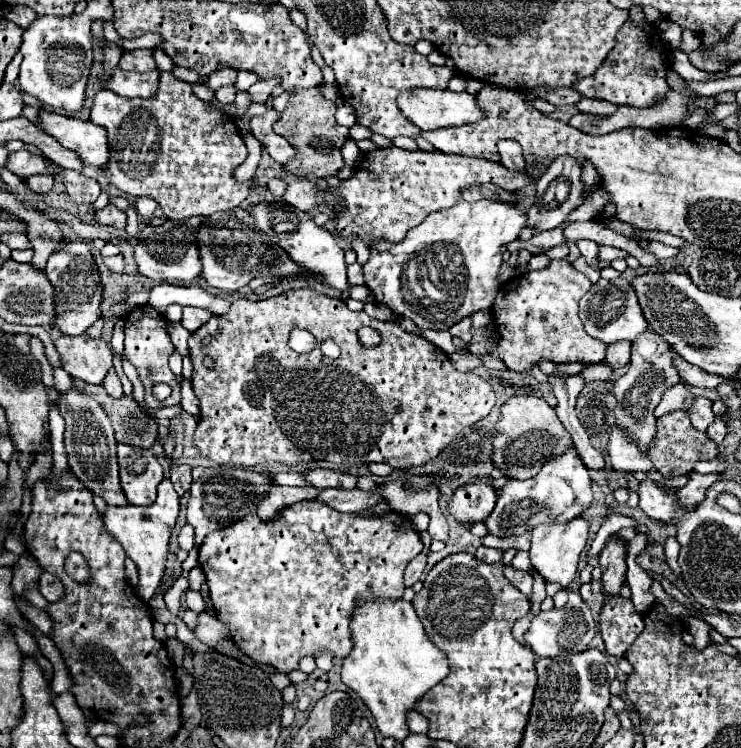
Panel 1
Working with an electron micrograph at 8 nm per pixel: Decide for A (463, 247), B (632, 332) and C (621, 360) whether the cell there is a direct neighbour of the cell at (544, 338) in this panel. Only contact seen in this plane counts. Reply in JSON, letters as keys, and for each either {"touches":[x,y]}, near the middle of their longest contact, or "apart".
{"A":{"touches":[495,296]},"B":{"touches":[582,322]},"C":{"touches":[604,354]}}

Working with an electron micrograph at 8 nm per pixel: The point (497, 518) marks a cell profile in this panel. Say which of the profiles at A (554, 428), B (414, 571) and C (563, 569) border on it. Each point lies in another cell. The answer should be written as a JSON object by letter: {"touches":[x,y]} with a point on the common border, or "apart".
{"A":{"touches":[540,468]},"B":"apart","C":{"touches":[555,522]}}

